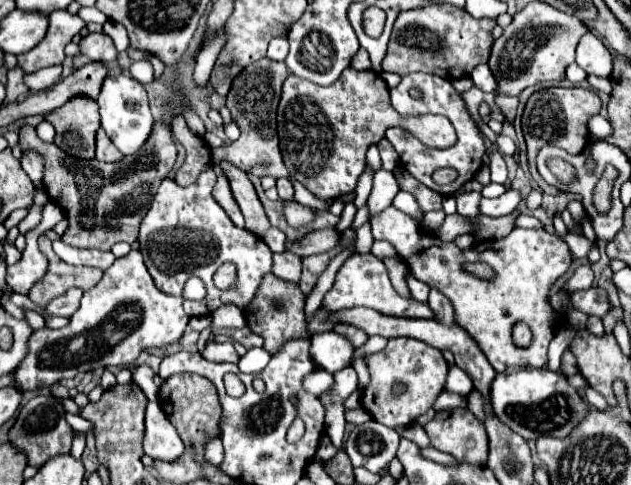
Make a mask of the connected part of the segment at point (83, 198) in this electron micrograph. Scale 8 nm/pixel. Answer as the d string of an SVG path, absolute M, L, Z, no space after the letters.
M162 123L154 125L150 141L146 141L134 157L124 157L118 163L76 159L58 149L54 143L44 143L30 125L20 129L20 145L22 149L30 147L38 151L46 159L46 193L54 203L64 207L70 221L70 229L64 233L62 241L74 247L94 247L100 251L110 251L118 241L132 245L138 239L138 225L146 215L146 209L150 207L162 179L172 171L176 161L176 147L170 137L170 127Z

